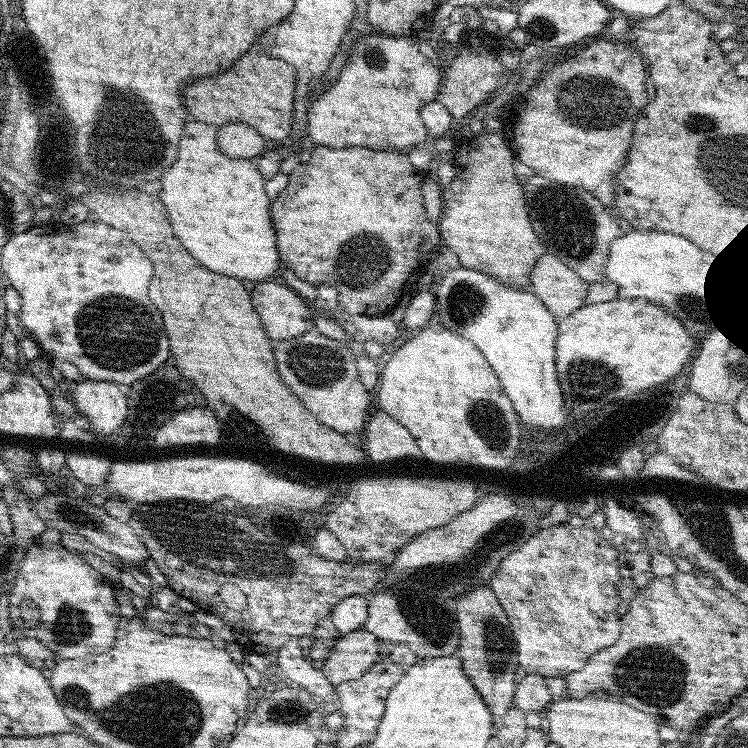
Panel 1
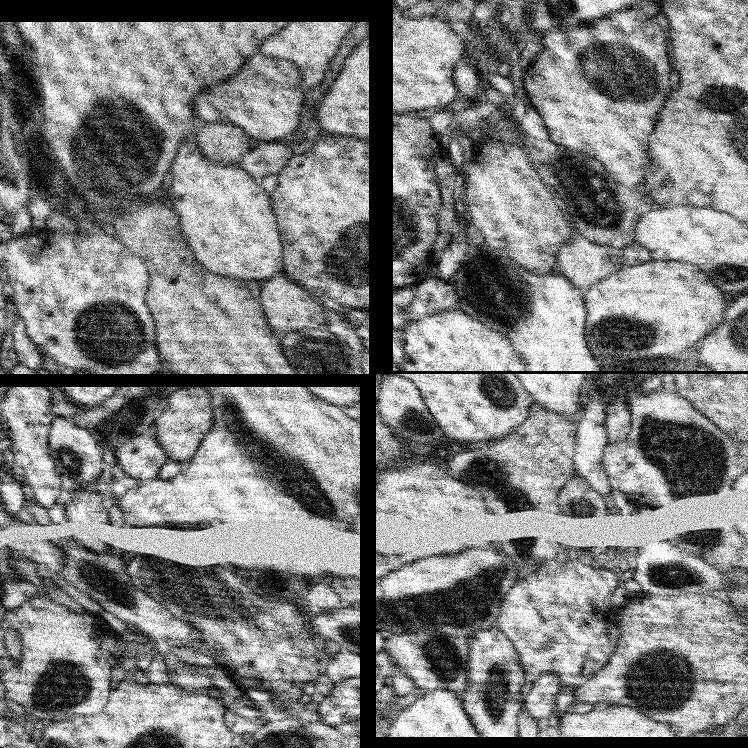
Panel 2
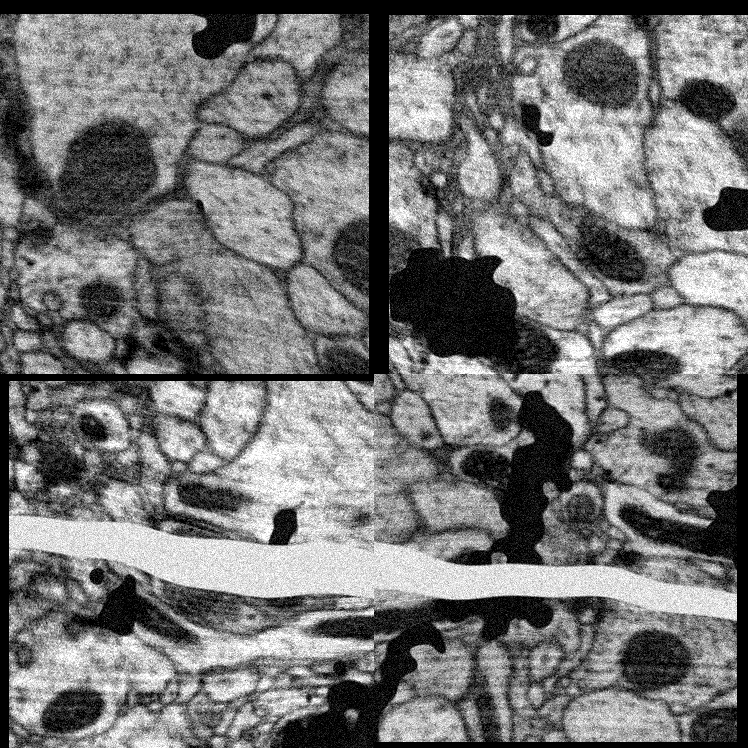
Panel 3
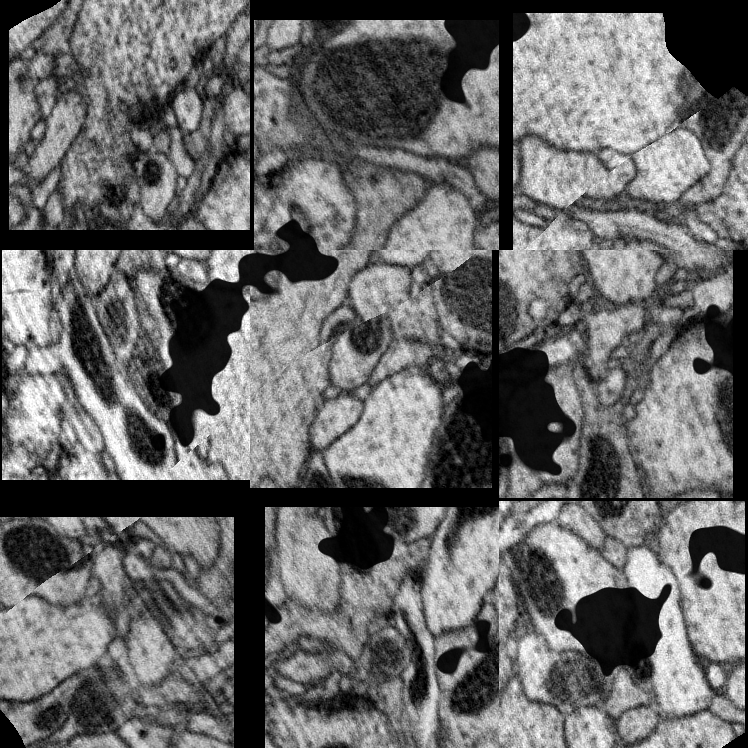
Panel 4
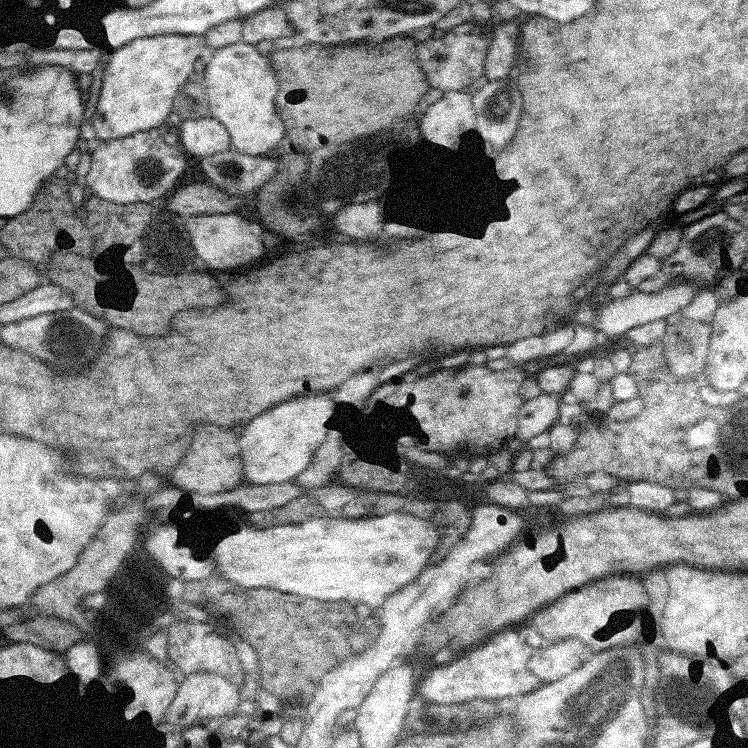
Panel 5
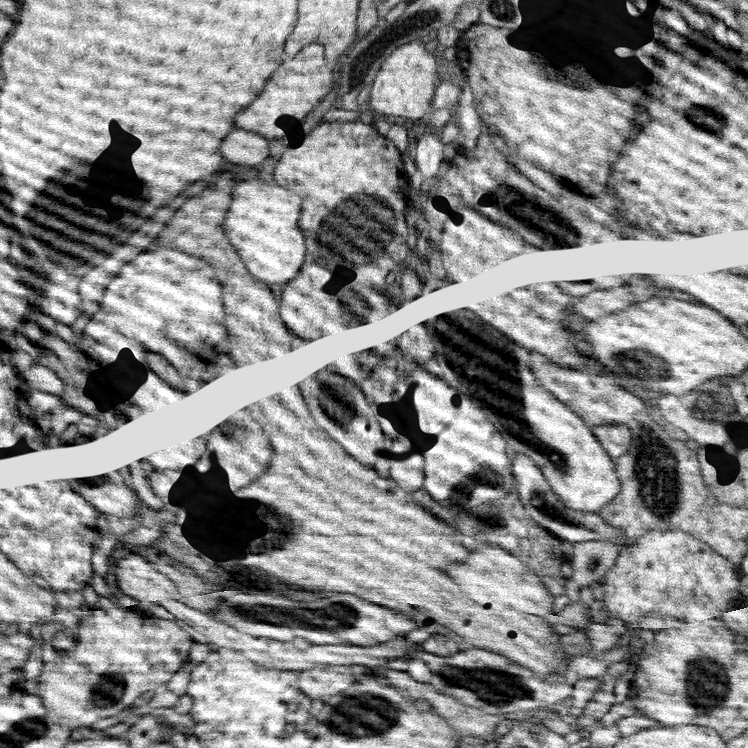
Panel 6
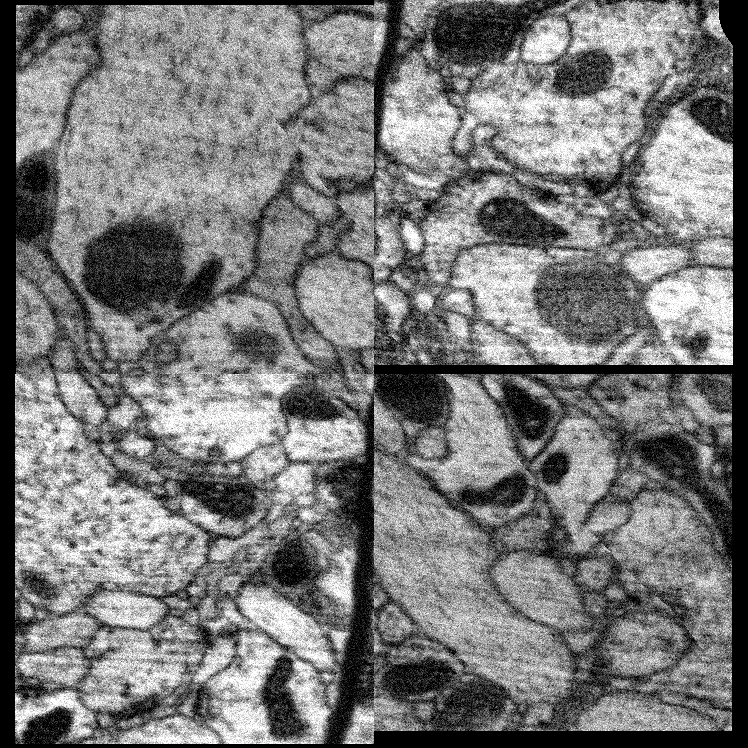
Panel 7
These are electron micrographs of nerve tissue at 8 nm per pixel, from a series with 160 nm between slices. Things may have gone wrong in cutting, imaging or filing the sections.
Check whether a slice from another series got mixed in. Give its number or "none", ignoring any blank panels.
5

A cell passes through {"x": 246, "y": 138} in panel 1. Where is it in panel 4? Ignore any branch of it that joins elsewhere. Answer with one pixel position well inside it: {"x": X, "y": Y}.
{"x": 492, "y": 170}

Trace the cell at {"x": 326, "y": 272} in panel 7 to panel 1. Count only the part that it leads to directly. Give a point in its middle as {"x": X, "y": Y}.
{"x": 217, "y": 206}

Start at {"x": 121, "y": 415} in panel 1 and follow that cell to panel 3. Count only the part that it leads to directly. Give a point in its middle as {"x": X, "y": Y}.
{"x": 87, "y": 342}

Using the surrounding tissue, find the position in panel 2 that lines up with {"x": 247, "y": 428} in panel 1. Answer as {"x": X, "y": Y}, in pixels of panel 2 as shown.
{"x": 233, "y": 402}

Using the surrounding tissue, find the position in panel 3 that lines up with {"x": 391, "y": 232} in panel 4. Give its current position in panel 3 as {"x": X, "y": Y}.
{"x": 239, "y": 246}

